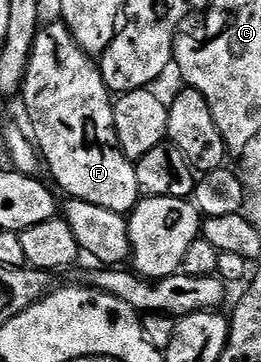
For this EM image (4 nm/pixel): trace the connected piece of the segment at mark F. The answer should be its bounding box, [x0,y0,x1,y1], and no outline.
[22,19,141,214]

